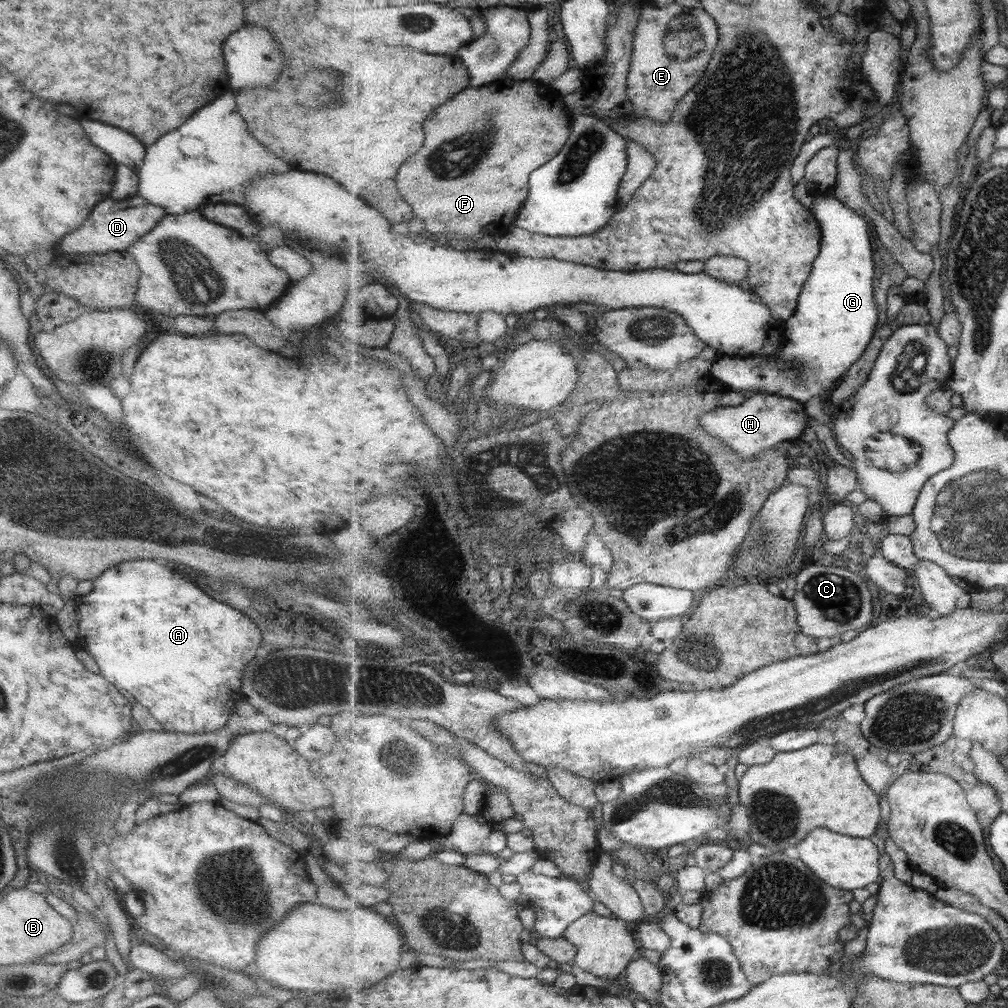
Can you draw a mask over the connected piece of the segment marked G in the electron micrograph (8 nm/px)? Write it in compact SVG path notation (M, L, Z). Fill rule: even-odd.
M833 191L815 200L812 213L822 230L821 254L816 258L812 275L801 291L796 313L786 321L784 345L775 356L727 357L713 360L710 373L722 384L745 395L769 393L801 401L833 389L857 360L863 356L878 331L884 316L875 302L875 262L871 250L869 226L863 216L839 201Z

